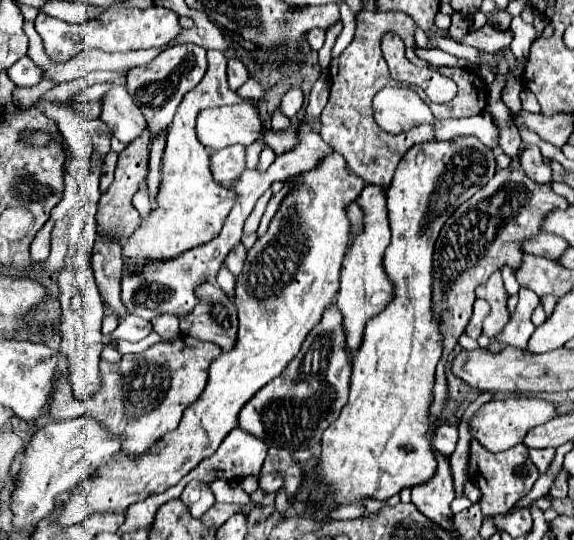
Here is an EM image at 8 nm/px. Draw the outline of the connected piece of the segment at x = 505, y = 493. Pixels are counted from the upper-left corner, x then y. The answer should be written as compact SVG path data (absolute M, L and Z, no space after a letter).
M471 442L471 456L469 456L469 480L473 484L477 484L477 488L481 490L481 498L479 498L479 506L483 510L483 516L491 516L491 514L499 514L499 512L507 512L509 508L515 506L517 500L521 500L523 496L527 496L527 492L533 488L535 480L539 478L539 470L535 468L535 464L531 462L527 448L523 444L513 446L511 450L505 452L497 452L491 454L487 448L479 446L479 442Z

